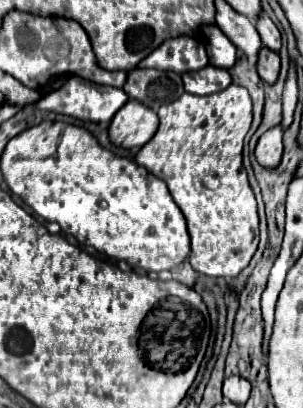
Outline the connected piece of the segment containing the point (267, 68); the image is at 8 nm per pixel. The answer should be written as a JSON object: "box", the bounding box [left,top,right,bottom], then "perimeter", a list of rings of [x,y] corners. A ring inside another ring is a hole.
{"box":[256,47,280,83],"perimeter":[[[262,47],[262,51],[258,53],[258,63],[256,63],[258,75],[264,83],[274,83],[280,71],[280,57],[276,51],[270,51],[268,47]]]}

